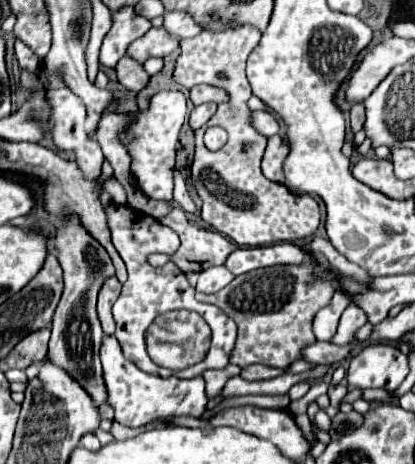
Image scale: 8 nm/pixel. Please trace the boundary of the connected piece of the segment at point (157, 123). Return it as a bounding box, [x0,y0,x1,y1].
[117,91,187,199]

